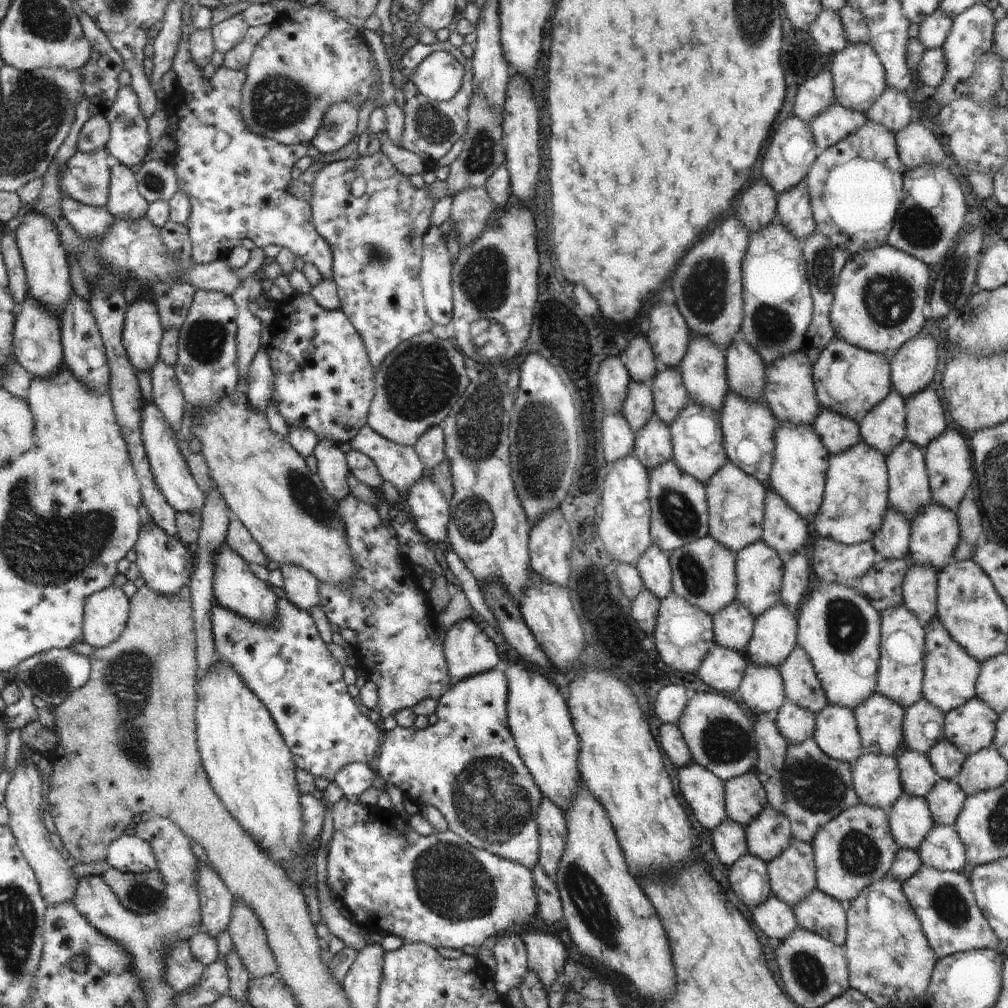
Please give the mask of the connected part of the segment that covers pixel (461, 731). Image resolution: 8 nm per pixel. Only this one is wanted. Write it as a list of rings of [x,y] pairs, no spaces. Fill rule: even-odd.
[[[492,669],[456,681],[440,698],[438,720],[425,729],[396,727],[388,731],[378,753],[378,772],[386,782],[398,786],[404,795],[420,806],[428,804],[438,808],[448,823],[448,828],[466,842],[479,849],[534,868],[539,850],[539,832],[536,809],[543,795],[535,780],[522,767],[516,743],[507,719],[508,681],[498,670]],[[474,734],[478,746],[464,750],[462,742]]]

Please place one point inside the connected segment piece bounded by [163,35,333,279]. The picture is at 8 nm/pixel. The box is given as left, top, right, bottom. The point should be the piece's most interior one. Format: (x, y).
(237, 182)

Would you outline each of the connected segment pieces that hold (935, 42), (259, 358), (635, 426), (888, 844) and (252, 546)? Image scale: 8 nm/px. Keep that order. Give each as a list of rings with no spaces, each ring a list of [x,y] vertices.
[[[936,9],[924,22],[918,25],[918,42],[926,51],[940,49],[944,44],[948,33],[951,31],[954,17],[945,15],[940,9]]]
[[[264,347],[258,349],[247,372],[249,403],[264,414],[267,403],[271,400],[274,384],[274,373],[265,350]]]
[[[631,381],[622,415],[633,432],[644,428],[656,416],[653,402],[653,394],[648,384]]]
[[[860,802],[828,821],[814,835],[811,845],[818,890],[845,905],[860,898],[872,883],[890,874],[899,850],[891,833],[888,814]]]
[[[234,516],[229,522],[225,542],[247,563],[264,565],[268,562],[268,557],[262,552],[260,545],[254,540],[244,524],[240,522],[240,519]]]

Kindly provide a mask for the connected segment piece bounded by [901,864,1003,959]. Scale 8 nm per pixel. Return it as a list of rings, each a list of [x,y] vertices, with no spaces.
[[[922,864],[914,876],[901,884],[938,959],[974,949],[1002,950],[1002,942],[980,912],[970,881],[966,871],[938,871]]]

